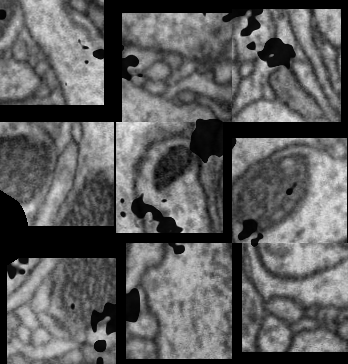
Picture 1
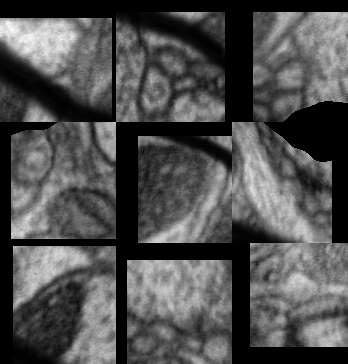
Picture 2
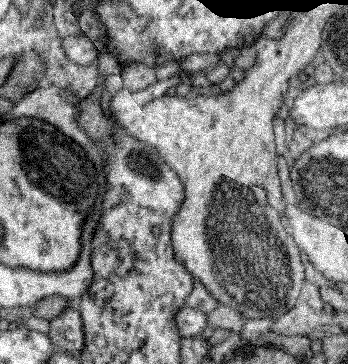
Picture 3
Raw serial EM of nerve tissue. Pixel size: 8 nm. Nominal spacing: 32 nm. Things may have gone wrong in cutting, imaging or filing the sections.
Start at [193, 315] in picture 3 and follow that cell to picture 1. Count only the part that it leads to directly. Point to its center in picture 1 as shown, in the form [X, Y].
[144, 326]

